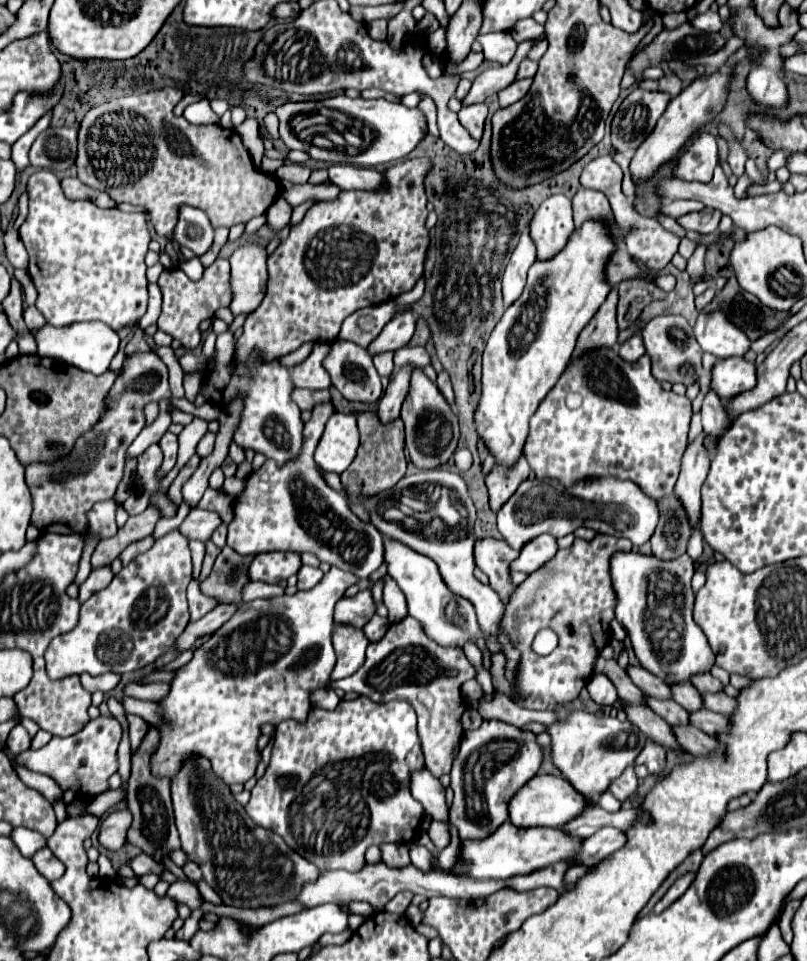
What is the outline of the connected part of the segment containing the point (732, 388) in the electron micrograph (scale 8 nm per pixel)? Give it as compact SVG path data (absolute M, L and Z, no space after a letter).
M728 357L712 369L712 391L722 399L736 397L756 387L756 365L744 357Z

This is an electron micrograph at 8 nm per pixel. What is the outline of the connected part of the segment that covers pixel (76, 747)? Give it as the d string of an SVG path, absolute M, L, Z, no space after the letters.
M114 717L92 719L80 733L72 737L54 737L46 747L18 755L18 763L26 765L36 773L52 777L62 791L74 791L78 799L94 799L100 793L108 791L108 779L118 771L118 743L120 743L120 723Z

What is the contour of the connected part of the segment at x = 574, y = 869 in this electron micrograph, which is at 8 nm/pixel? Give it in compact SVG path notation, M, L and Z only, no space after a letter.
M583 865L572 866L565 874L564 877L564 885L567 887L570 883L576 882L582 875L586 874L590 867L586 867Z

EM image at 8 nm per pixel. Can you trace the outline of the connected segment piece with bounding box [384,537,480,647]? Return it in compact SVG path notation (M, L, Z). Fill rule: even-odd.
M384 537L384 563L388 565L388 575L396 581L396 585L402 589L402 593L406 595L408 601L408 613L422 621L424 631L440 645L464 645L464 643L472 643L472 637L478 637L478 621L474 615L472 605L468 605L468 601L464 601L462 597L454 595L446 585L444 579L438 571L438 565L422 555L416 553L414 549L410 549L408 545L400 545L400 541L388 539ZM450 603L456 603L456 609L446 609Z

